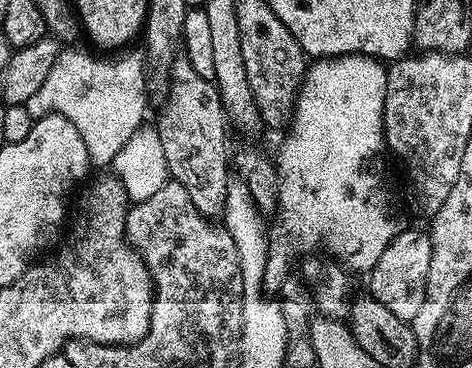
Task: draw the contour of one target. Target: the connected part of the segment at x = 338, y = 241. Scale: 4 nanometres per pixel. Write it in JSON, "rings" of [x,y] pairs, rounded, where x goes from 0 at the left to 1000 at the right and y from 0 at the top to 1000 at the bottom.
{"rings":[[[718,149],[691,155],[653,174],[646,217],[629,253],[629,280],[621,291],[621,318],[602,359],[595,413],[583,421],[587,457],[587,620],[574,639],[587,652],[568,663],[572,690],[561,723],[564,761],[593,761],[612,726],[610,693],[636,682],[663,688],[680,668],[691,696],[729,720],[742,739],[780,742],[811,698],[811,677],[828,666],[839,644],[845,609],[824,576],[824,552],[807,522],[807,497],[790,467],[790,429],[799,408],[809,408],[816,386],[811,296],[816,293],[816,207],[820,182],[805,160],[786,149]]]}

